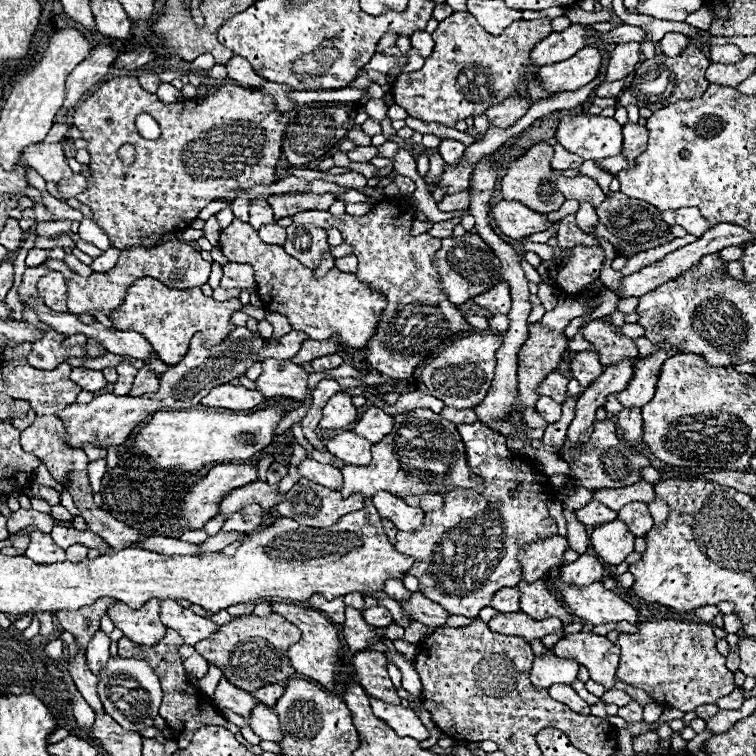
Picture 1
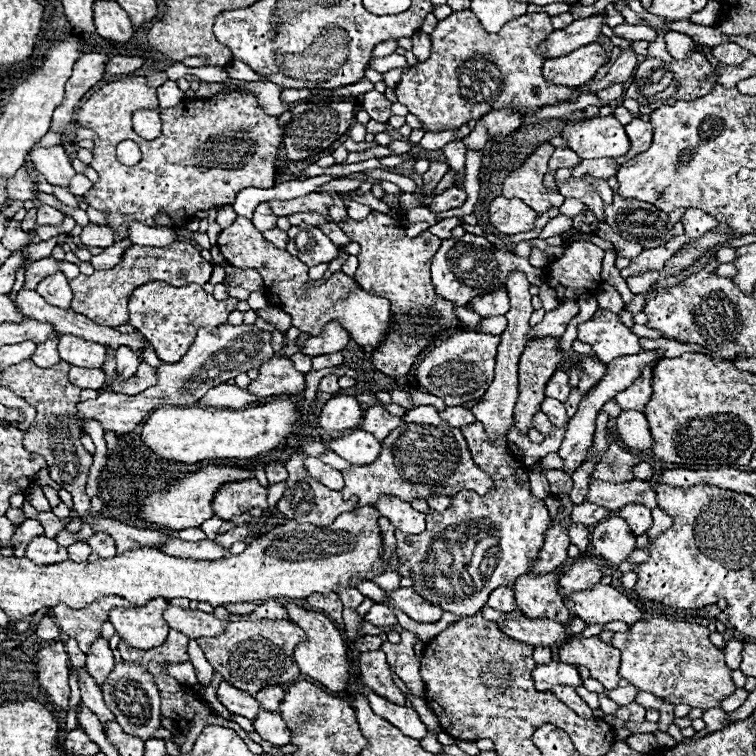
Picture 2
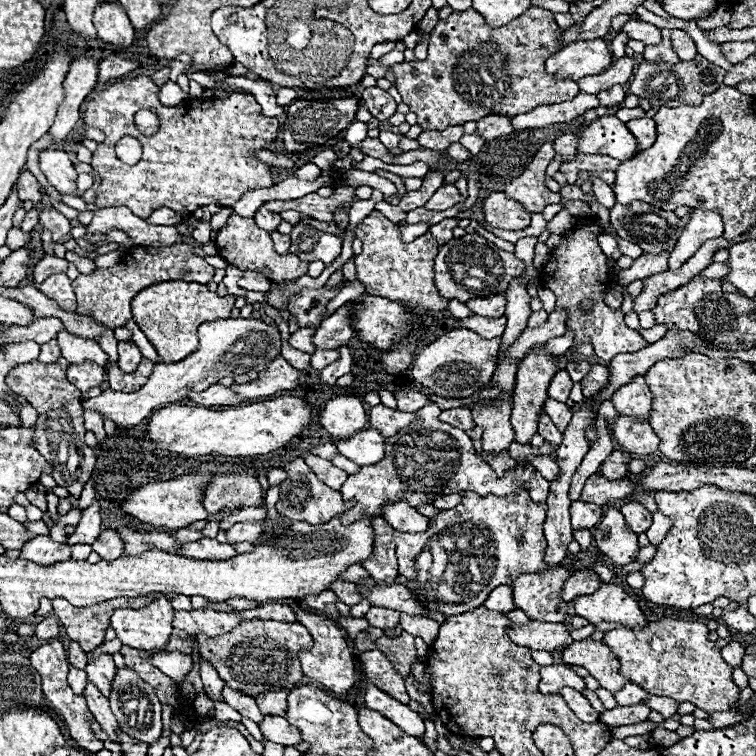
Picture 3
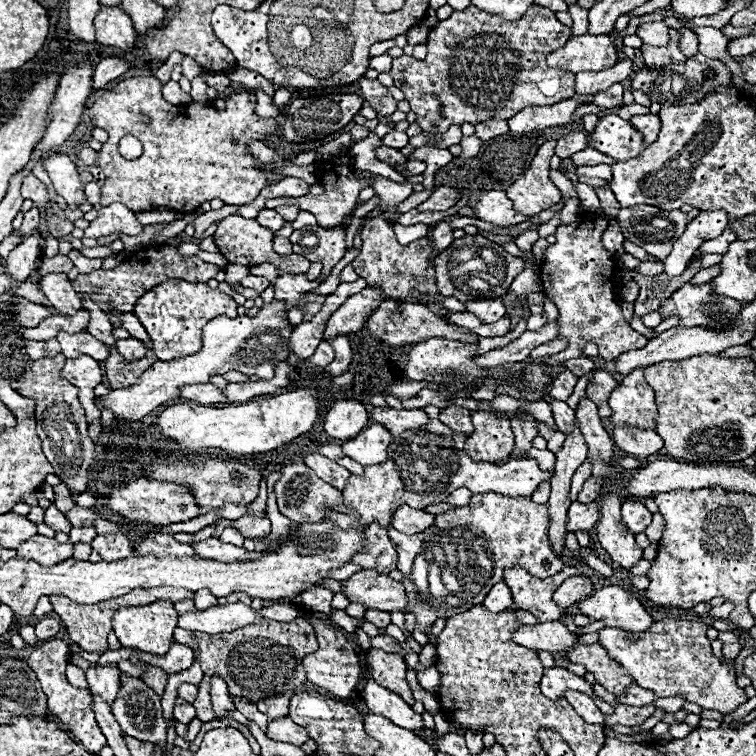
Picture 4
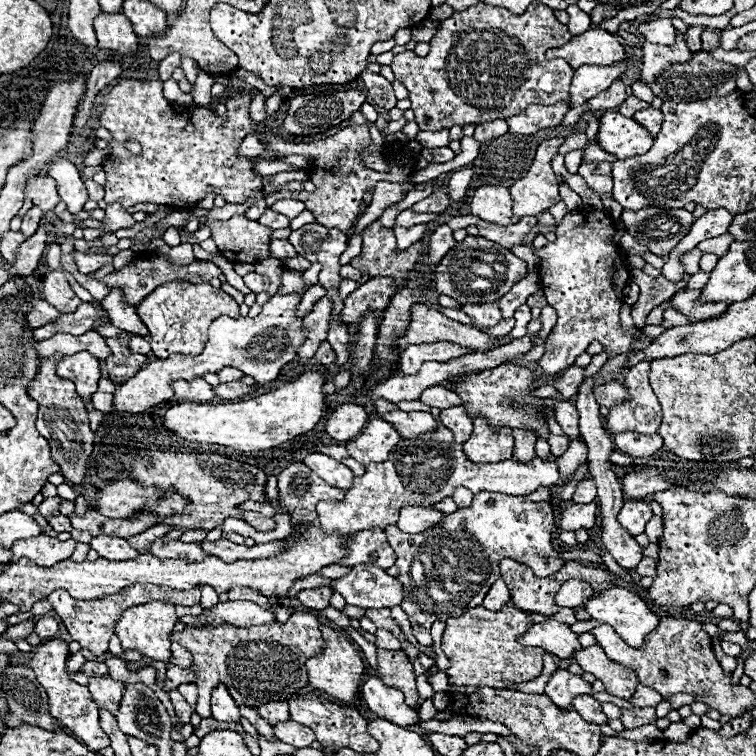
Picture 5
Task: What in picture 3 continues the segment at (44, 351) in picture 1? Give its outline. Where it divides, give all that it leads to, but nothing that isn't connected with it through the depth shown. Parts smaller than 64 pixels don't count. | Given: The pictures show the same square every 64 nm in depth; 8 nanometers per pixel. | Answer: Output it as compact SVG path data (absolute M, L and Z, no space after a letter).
M56 338L50 340L48 344L42 344L42 352L40 352L40 356L38 356L40 362L50 364L50 362L56 362L58 358L60 358L60 346L58 346Z

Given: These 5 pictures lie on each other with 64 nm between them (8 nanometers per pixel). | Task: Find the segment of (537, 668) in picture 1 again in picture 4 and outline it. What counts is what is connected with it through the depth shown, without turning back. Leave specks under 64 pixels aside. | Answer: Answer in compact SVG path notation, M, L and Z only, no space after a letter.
M548 668L544 670L542 682L540 682L540 690L546 698L550 700L560 700L564 698L564 692L574 690L574 692L584 692L591 698L599 698L594 694L594 690L582 676L576 676L572 672L568 672L566 668Z

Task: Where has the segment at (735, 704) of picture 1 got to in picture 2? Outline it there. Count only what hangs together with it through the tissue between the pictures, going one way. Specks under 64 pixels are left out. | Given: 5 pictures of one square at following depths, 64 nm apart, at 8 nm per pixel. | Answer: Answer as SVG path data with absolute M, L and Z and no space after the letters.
M738 688L732 696L722 701L721 708L725 712L733 712L738 709L748 697L749 692L744 688Z

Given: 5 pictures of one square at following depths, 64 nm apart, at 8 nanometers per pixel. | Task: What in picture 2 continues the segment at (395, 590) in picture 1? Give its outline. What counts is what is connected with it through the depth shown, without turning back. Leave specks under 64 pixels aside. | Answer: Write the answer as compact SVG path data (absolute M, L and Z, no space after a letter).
M386 570L386 572L380 572L378 576L374 576L372 578L382 590L396 590L396 588L400 588L400 574L398 572L394 572L394 570Z

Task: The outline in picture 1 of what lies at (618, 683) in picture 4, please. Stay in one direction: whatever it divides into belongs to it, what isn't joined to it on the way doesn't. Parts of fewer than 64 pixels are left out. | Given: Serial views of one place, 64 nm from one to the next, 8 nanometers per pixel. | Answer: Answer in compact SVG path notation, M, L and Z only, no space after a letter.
M592 632L568 634L556 642L554 654L560 658L574 658L578 664L588 668L594 682L600 682L606 690L614 688L620 648L604 636Z

